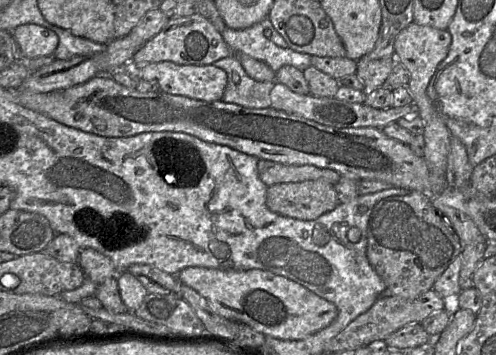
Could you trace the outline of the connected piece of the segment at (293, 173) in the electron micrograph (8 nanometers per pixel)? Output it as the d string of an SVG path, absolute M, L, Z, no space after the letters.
M264 159L258 161L258 175L267 187L309 180L327 180L334 185L341 178L339 173L331 169L321 169L313 165L286 165Z

